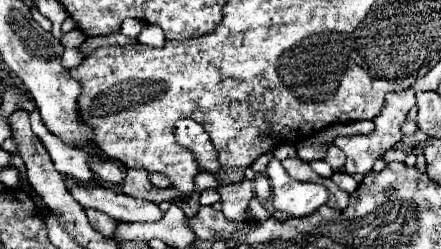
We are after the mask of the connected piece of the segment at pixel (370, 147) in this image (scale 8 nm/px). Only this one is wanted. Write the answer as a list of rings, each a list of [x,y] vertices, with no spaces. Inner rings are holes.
[[[416,84],[414,88],[408,88],[404,92],[390,92],[386,96],[386,104],[382,106],[379,114],[376,116],[376,130],[372,134],[354,134],[354,136],[340,136],[333,141],[335,146],[346,152],[346,174],[368,174],[372,170],[372,164],[390,148],[394,148],[396,142],[402,140],[400,134],[400,124],[406,120],[410,108],[416,104]]]

